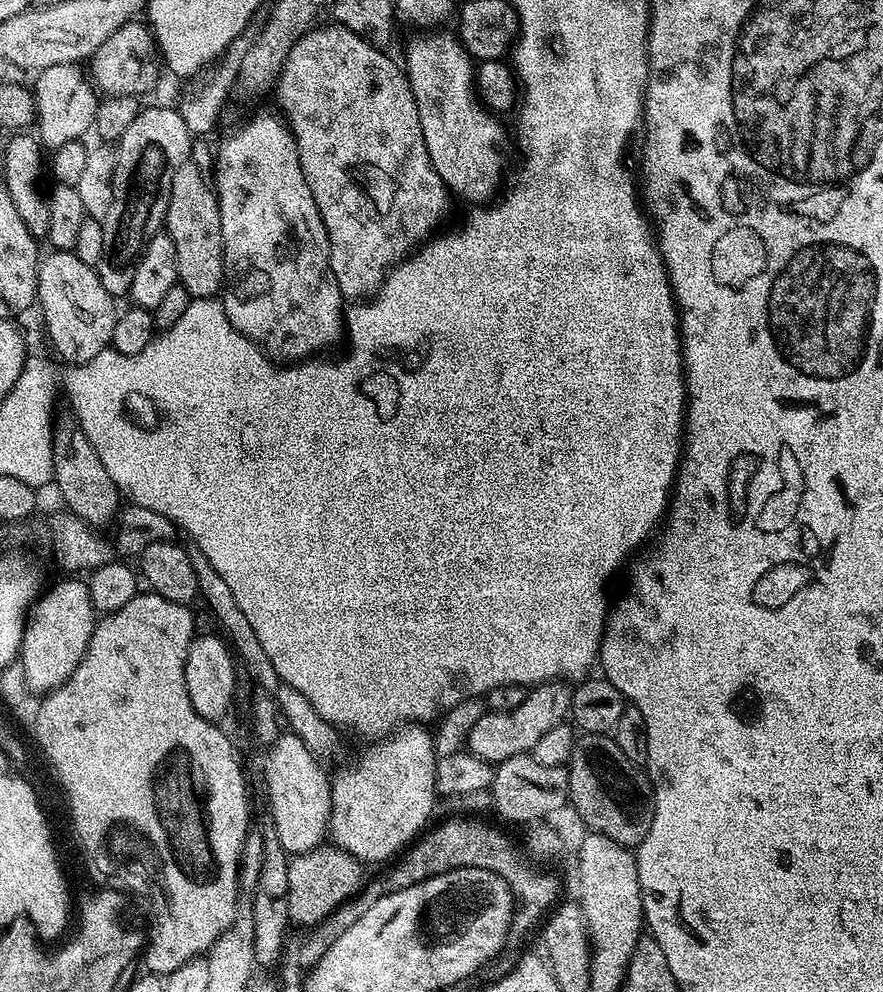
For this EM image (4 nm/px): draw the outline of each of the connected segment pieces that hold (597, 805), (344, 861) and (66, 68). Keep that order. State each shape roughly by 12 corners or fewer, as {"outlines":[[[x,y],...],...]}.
{"outlines":[[[608,734],[577,735],[568,798],[626,849],[646,838],[652,785]],[[335,846],[288,862],[288,918],[311,926],[359,893],[365,865]],[[80,64],[35,73],[45,149],[87,137],[97,93]]]}

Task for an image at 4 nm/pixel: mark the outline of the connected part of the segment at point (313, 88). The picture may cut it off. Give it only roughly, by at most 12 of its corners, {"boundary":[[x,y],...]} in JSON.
{"boundary":[[329,22],[274,96],[340,295],[448,216],[410,82]]}

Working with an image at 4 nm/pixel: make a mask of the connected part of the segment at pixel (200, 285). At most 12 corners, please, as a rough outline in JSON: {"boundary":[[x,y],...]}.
{"boundary":[[178,166],[164,219],[178,283],[192,298],[224,287],[215,187]]}

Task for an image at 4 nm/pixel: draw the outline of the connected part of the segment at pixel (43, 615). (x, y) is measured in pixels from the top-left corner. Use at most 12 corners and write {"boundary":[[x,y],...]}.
{"boundary":[[80,578],[31,605],[18,667],[35,694],[82,662],[98,613]]}

